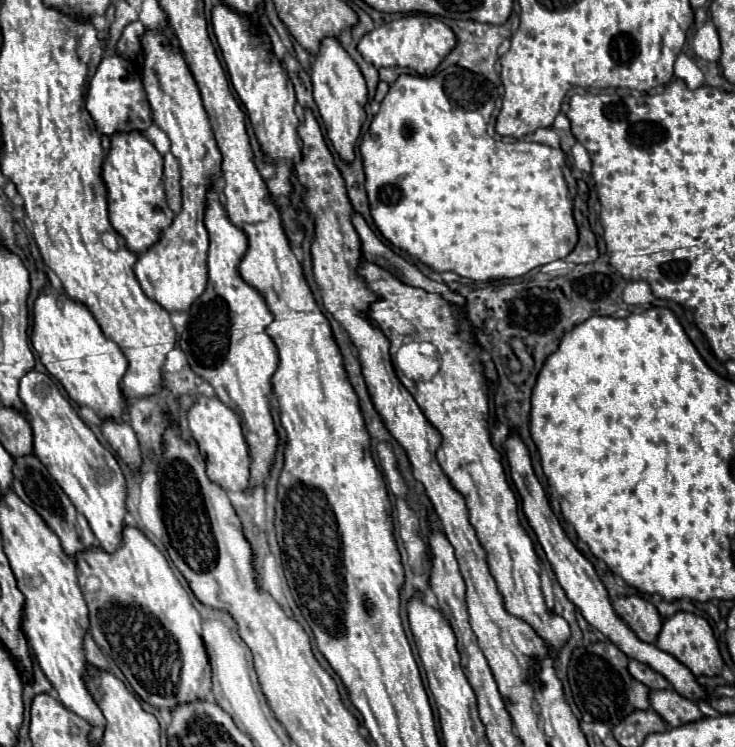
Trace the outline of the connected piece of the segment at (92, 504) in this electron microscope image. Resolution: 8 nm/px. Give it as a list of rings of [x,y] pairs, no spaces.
[[[26,373],[20,381],[20,399],[26,405],[26,415],[32,425],[34,455],[46,465],[76,511],[86,517],[100,549],[114,553],[122,545],[122,529],[126,527],[126,479],[114,453],[102,447],[94,431],[78,417],[68,399],[58,393],[56,383],[46,373]]]

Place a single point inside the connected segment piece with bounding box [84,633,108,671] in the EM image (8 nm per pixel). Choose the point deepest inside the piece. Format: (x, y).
(93, 654)

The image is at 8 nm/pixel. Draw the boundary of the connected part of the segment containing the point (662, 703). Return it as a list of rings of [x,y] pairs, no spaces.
[[[674,689],[652,691],[650,705],[670,727],[680,727],[680,725],[686,725],[690,721],[698,721],[704,717],[696,701],[678,695]]]

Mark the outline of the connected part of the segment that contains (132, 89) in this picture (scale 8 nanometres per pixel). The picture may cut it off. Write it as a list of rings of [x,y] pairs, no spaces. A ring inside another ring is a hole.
[[[112,53],[102,59],[96,75],[90,79],[88,95],[86,95],[86,111],[94,119],[94,125],[100,135],[112,137],[114,133],[144,133],[152,125],[150,103],[146,99],[146,91],[138,77],[134,75],[134,67],[120,55]]]

